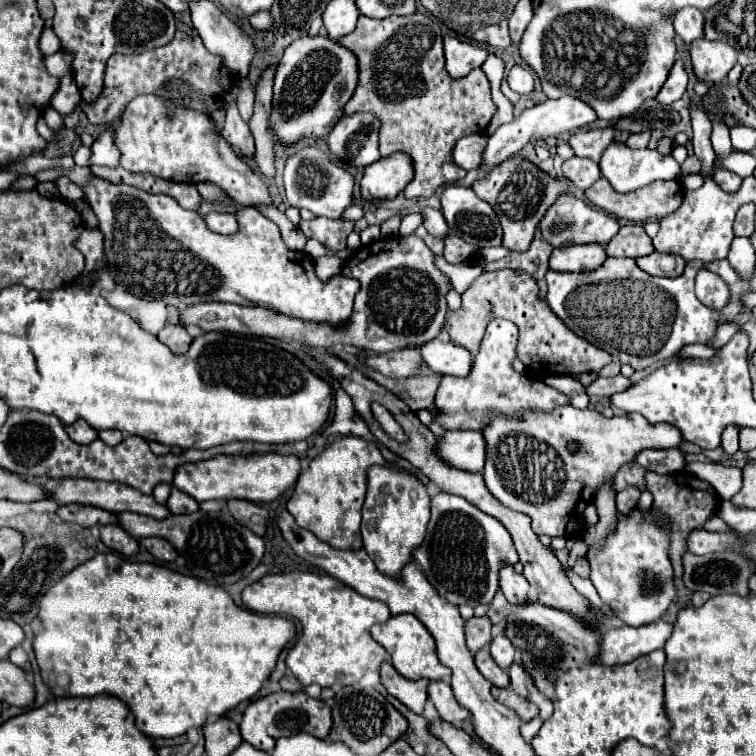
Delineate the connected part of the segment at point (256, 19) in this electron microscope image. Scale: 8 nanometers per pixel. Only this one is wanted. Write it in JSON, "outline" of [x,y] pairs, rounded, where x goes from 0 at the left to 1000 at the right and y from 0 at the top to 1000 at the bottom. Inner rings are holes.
{"outline":[[[344,15],[336,22],[331,22],[331,33],[339,38],[354,38],[360,33],[360,22],[354,15]]]}

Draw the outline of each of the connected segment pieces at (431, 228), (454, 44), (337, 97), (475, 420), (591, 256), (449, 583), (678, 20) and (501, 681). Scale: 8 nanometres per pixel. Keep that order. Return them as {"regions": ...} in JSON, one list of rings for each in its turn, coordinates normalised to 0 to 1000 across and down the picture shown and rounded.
{"regions":[[[[558,274],[556,284],[558,284],[558,295],[566,303],[566,308],[571,308],[574,313],[582,313],[582,316],[587,316],[593,311],[593,298],[590,298],[585,279],[571,276],[571,274]]],[[[595,46],[587,49],[587,70],[590,70],[590,94],[598,102],[619,99],[624,91],[635,89],[646,75],[646,67],[640,62],[614,57]]],[[[418,46],[389,54],[368,86],[362,102],[362,136],[357,163],[365,181],[384,192],[399,181],[431,181],[455,152],[455,139],[474,110],[474,78],[447,54]]],[[[651,422],[635,454],[635,462],[624,478],[624,491],[614,501],[606,501],[598,496],[585,499],[574,538],[582,544],[582,560],[590,567],[635,570],[638,560],[646,557],[643,554],[646,544],[683,549],[696,541],[730,544],[733,538],[743,538],[754,533],[754,525],[741,520],[738,515],[680,491],[677,478],[683,475],[683,448],[685,448],[685,435],[675,425]]],[[[791,321],[751,324],[730,332],[728,356],[735,358],[783,358],[802,345],[802,332]]],[[[579,652],[571,657],[571,687],[558,724],[548,729],[548,745],[593,798],[630,803],[653,792],[659,782],[659,753],[664,745],[685,745],[685,731],[661,689],[638,679],[614,657]]],[[[915,9],[897,12],[897,15],[892,17],[889,33],[892,33],[894,46],[897,46],[907,60],[913,60],[915,54],[931,49],[931,20],[929,20],[923,12],[915,12]]],[[[646,856],[635,858],[630,866],[627,866],[627,874],[630,874],[630,882],[632,888],[656,909],[675,909],[675,898],[672,898],[672,890],[664,888],[656,874],[651,872]]]]}

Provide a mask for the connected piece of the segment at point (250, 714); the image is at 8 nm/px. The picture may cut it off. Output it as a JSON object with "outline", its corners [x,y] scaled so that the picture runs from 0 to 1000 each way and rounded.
{"outline":[[[368,914],[354,922],[339,925],[325,935],[325,940],[320,946],[320,956],[317,956],[317,972],[325,983],[331,983],[352,996],[360,996],[365,978],[370,978],[370,975],[381,975],[381,972],[392,972],[392,970],[410,970],[421,978],[431,978],[437,970],[437,962],[439,962],[437,935],[426,925],[413,925],[402,914],[394,914],[394,917]]]}

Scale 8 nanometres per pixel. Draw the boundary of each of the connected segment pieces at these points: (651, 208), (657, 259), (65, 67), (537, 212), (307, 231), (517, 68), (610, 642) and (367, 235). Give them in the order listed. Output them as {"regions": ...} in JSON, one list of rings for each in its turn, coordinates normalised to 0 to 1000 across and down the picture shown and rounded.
{"regions":[[[[796,234],[778,253],[772,253],[772,258],[778,261],[778,266],[783,266],[796,279],[804,279],[804,284],[847,295],[847,292],[857,292],[857,290],[878,290],[886,282],[892,282],[902,271],[905,247],[897,242],[897,250],[894,250],[894,239],[868,239],[868,242],[860,242],[860,245],[849,247],[849,250],[841,250],[836,255],[815,255],[810,250],[810,245]]],[[[870,332],[841,343],[841,348],[854,361],[870,364],[870,366],[897,366],[897,364],[902,364],[905,351],[907,351],[907,345],[902,340],[884,337],[884,335],[870,335]]],[[[79,65],[77,70],[71,70],[71,73],[66,73],[66,75],[61,75],[61,91],[63,91],[63,97],[66,99],[71,99],[71,102],[85,102],[85,99],[90,99],[95,91],[95,78],[98,78],[98,73],[93,70],[93,67],[87,67],[87,65]]],[[[672,210],[661,218],[656,218],[648,226],[648,231],[643,231],[640,237],[632,237],[624,242],[627,255],[635,263],[640,263],[643,269],[648,269],[661,290],[661,298],[667,303],[664,324],[672,327],[675,332],[685,332],[685,335],[698,332],[714,290],[720,287],[725,274],[735,266],[735,261],[741,255],[746,255],[749,247],[751,247],[751,237],[746,237],[746,234],[730,237],[728,231],[717,229],[709,218],[704,218],[701,213],[693,213],[693,210]]],[[[415,287],[410,292],[397,292],[394,300],[405,313],[423,319],[442,332],[450,332],[458,327],[458,316],[468,303],[468,292],[458,292],[458,290],[439,292],[431,287]]],[[[680,86],[669,104],[675,110],[675,118],[688,126],[698,126],[706,120],[706,97],[690,86]]],[[[881,821],[857,824],[852,829],[823,827],[807,832],[794,845],[794,864],[788,877],[794,880],[823,880],[839,874],[844,866],[854,866],[868,858],[878,858],[878,851],[889,840],[889,829]]],[[[487,298],[479,308],[476,308],[476,319],[479,324],[489,324],[495,319],[503,316],[503,300],[500,298]]]]}

